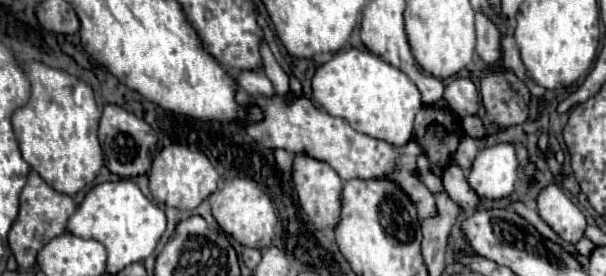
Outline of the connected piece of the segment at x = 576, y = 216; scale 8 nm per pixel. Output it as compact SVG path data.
M553 183L537 197L541 219L567 243L577 243L587 227L585 215L565 197L565 193Z

